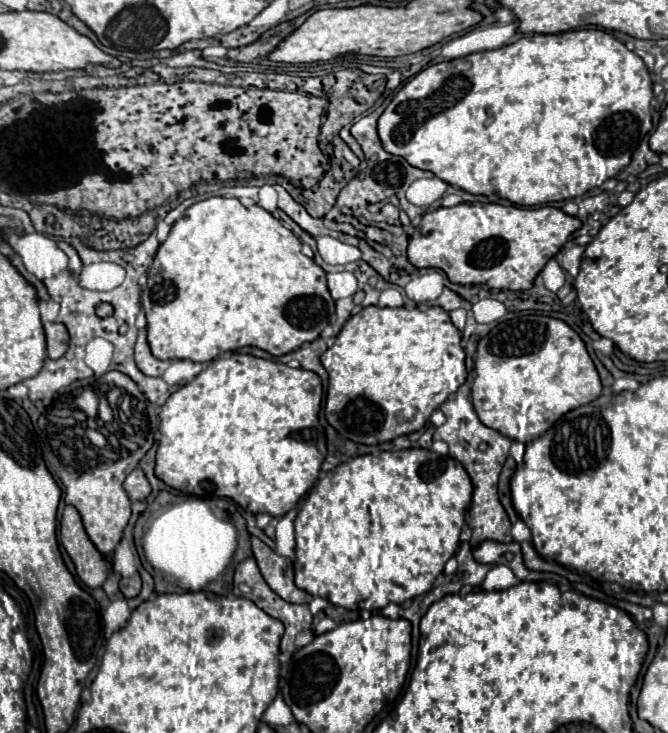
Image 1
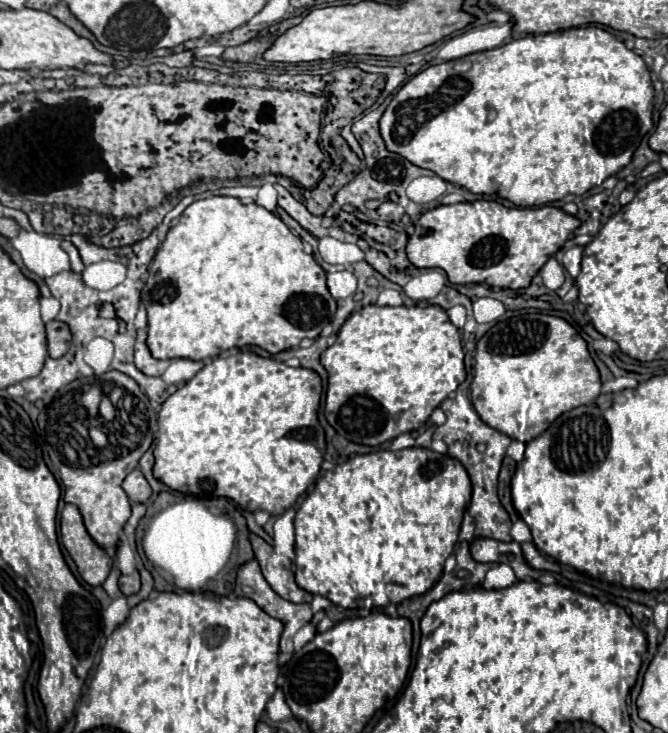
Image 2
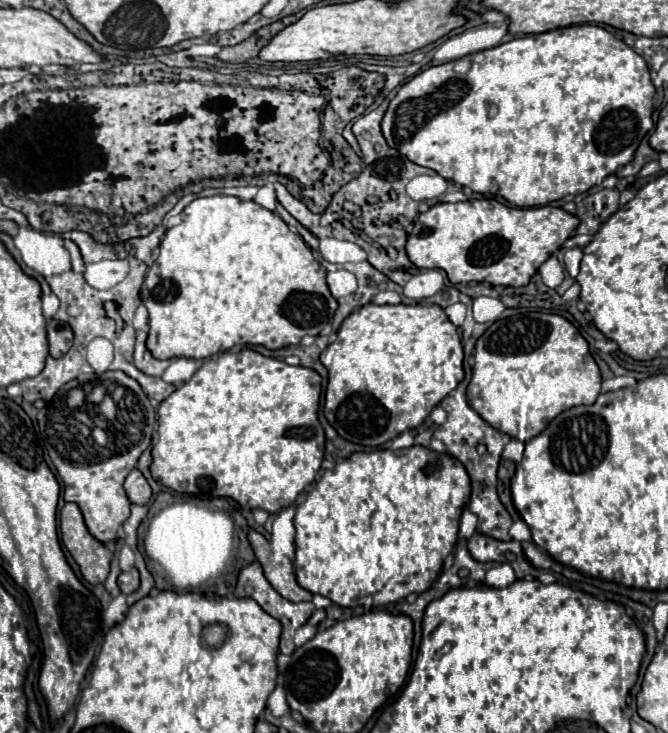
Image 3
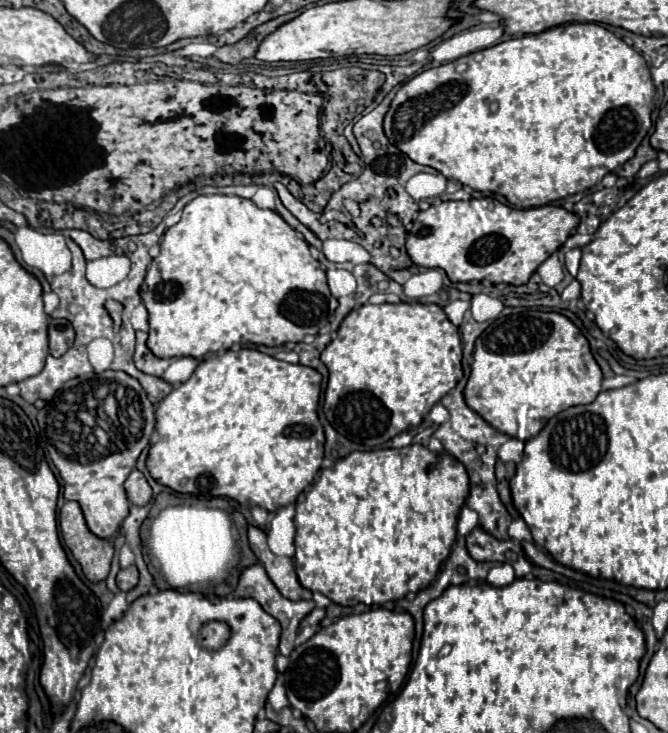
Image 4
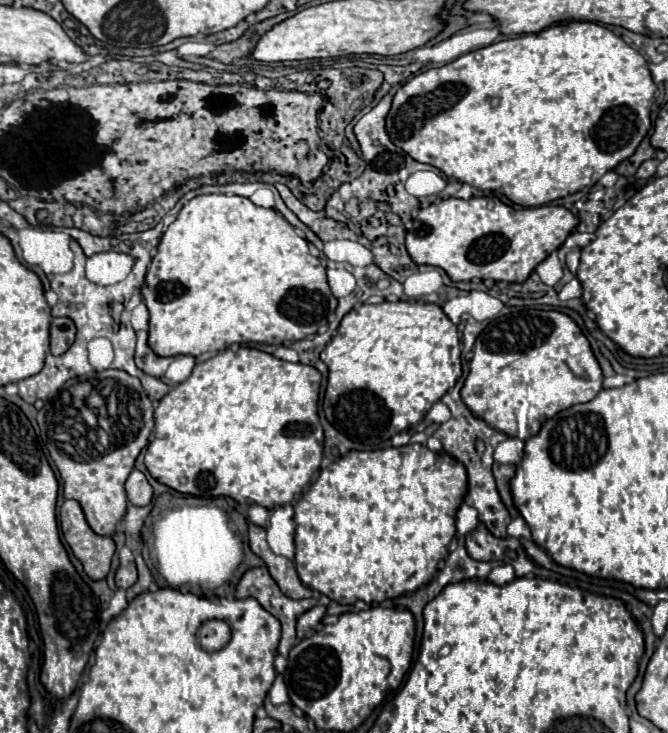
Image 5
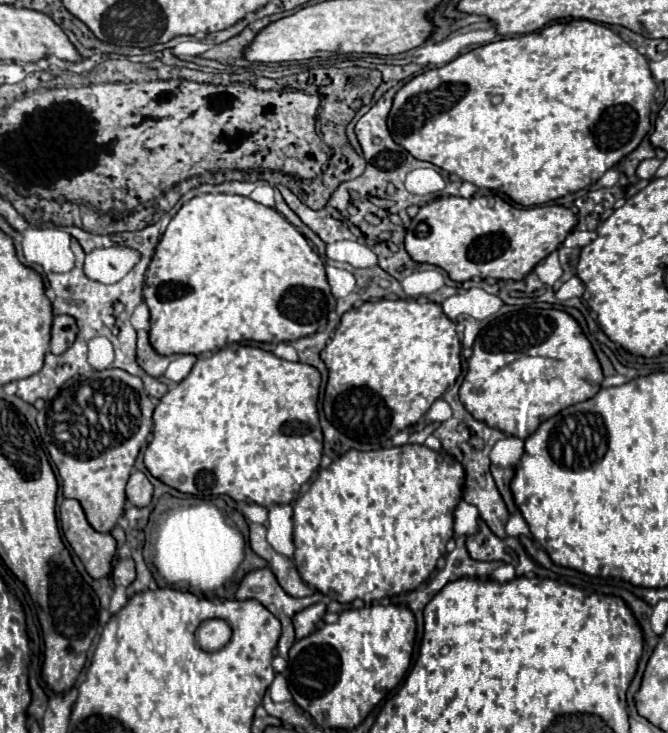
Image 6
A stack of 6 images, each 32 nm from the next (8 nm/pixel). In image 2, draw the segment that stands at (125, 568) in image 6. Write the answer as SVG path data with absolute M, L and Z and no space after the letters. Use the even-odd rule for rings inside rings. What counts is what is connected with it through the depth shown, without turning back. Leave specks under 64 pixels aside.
M134 570L128 576L120 576L120 582L118 584L120 584L120 590L122 590L124 596L132 596L132 594L136 594L140 590L140 576Z

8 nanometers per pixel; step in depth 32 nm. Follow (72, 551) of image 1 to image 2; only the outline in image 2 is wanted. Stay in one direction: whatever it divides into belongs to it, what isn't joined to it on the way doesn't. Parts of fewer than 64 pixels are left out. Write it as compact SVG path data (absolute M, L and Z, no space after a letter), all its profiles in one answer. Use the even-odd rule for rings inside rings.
M66 504L60 520L60 538L78 566L78 574L90 586L100 586L110 572L110 554L102 550L86 532L82 516L74 504Z

